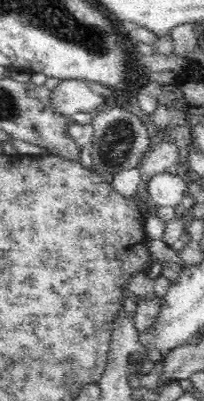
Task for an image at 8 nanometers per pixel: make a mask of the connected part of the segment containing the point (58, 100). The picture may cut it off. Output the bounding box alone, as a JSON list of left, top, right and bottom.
[51,79,109,116]

